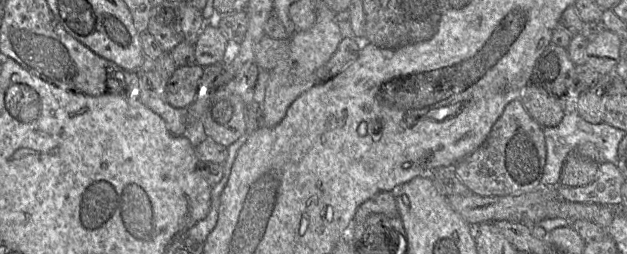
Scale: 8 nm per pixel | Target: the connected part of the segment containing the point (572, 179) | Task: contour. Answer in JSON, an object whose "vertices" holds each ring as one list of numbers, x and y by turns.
{"vertices":[[571,152,563,164,559,183,568,187,585,186,597,177,598,171,599,162]]}

